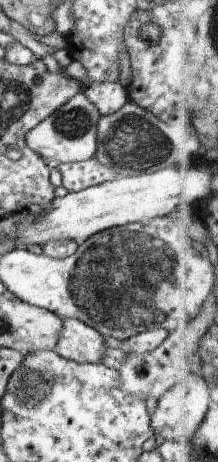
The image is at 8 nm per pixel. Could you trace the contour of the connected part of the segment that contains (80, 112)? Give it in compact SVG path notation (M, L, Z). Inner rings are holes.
M82 91L36 124L26 134L26 145L44 159L50 169L60 164L89 160L95 157L96 147L99 146L97 123L100 116L97 107Z

